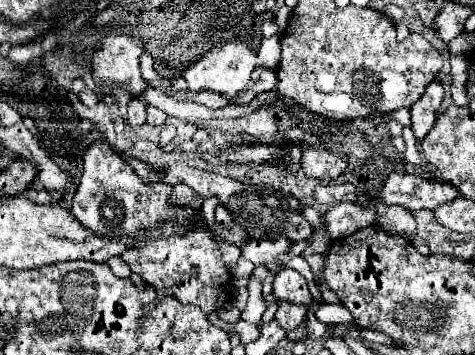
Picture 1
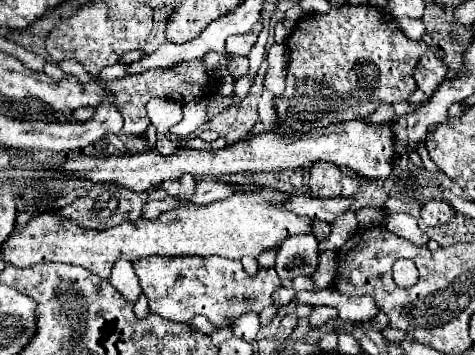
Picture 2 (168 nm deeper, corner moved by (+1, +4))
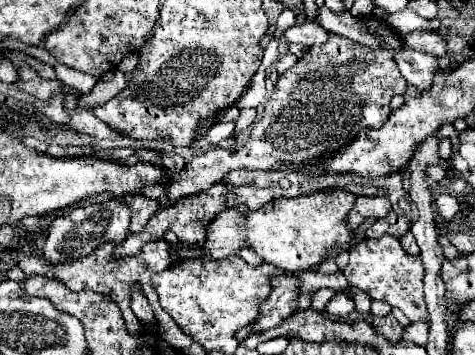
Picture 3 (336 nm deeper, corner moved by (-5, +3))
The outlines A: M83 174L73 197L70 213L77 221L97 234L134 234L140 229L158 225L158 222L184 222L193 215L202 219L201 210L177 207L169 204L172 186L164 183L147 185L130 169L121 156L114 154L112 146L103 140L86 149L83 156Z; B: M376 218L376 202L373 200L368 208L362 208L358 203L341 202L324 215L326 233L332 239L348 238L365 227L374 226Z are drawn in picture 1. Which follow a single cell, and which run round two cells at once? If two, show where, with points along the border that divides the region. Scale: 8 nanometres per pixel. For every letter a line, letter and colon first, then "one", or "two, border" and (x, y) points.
A: one
B: one

